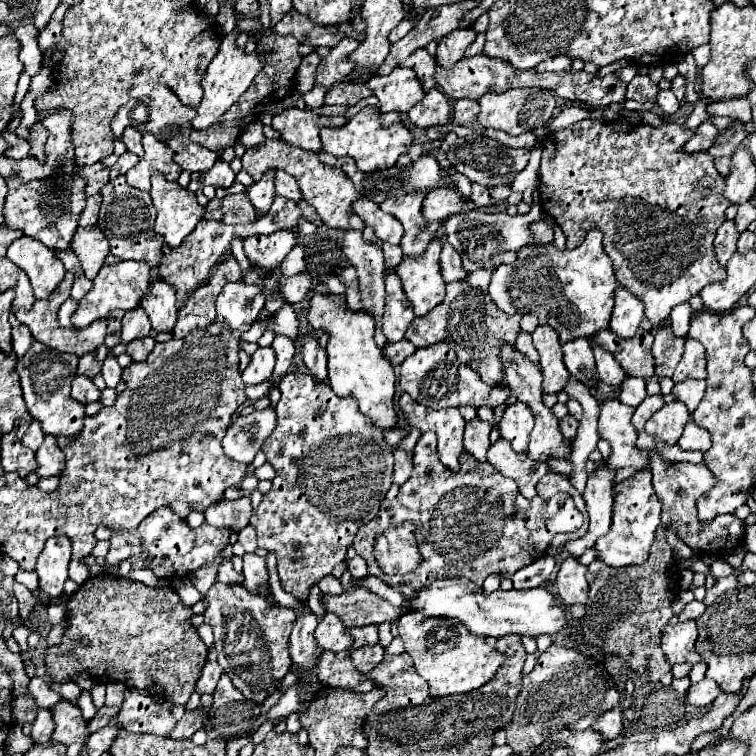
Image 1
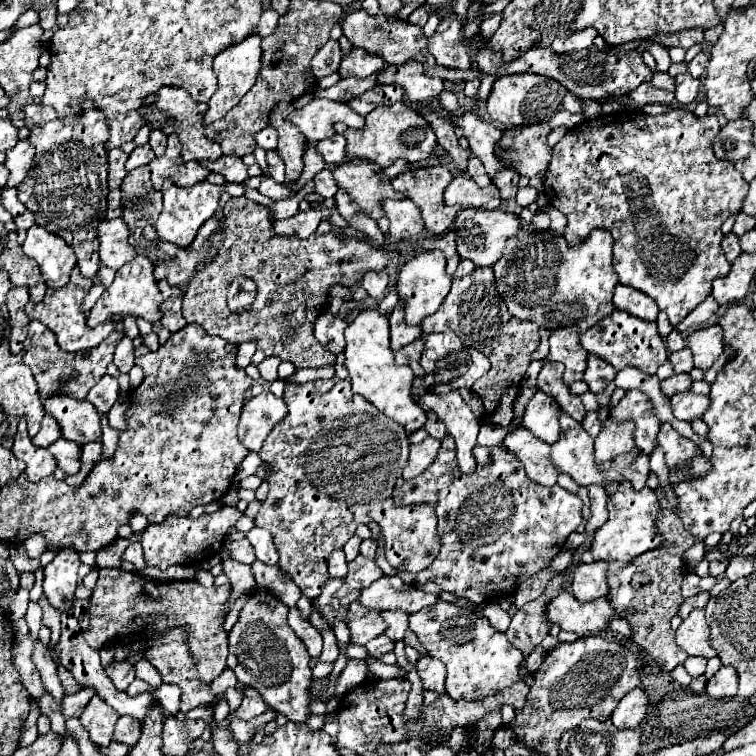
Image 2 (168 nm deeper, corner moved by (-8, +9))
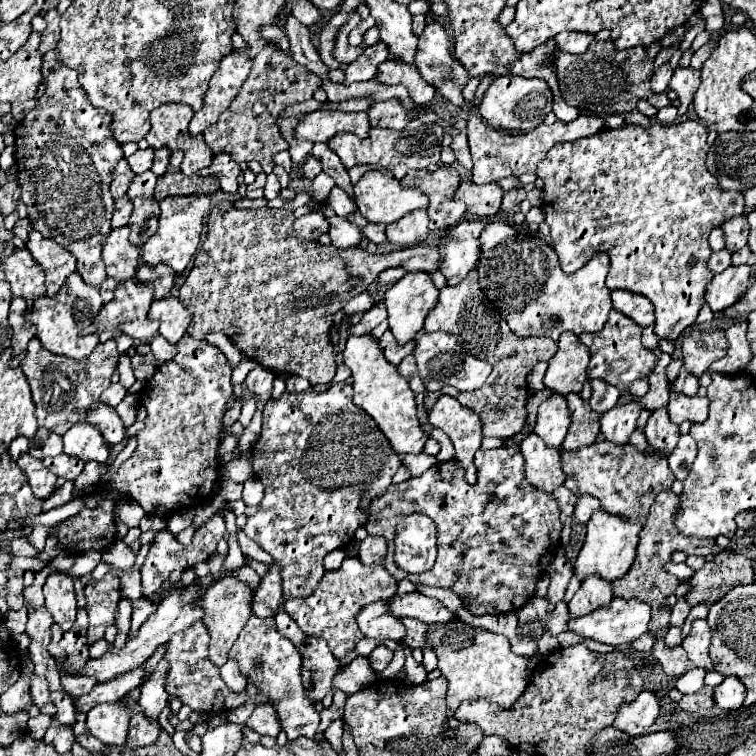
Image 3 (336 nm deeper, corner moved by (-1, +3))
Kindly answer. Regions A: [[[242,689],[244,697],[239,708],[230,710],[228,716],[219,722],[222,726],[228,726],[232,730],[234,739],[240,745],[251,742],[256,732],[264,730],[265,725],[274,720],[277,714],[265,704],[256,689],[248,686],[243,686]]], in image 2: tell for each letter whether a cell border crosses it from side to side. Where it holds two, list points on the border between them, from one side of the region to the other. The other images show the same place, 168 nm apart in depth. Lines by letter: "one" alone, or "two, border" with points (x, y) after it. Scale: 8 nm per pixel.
A: two, border (268, 707), (262, 714), (251, 719), (233, 719), (227, 725)

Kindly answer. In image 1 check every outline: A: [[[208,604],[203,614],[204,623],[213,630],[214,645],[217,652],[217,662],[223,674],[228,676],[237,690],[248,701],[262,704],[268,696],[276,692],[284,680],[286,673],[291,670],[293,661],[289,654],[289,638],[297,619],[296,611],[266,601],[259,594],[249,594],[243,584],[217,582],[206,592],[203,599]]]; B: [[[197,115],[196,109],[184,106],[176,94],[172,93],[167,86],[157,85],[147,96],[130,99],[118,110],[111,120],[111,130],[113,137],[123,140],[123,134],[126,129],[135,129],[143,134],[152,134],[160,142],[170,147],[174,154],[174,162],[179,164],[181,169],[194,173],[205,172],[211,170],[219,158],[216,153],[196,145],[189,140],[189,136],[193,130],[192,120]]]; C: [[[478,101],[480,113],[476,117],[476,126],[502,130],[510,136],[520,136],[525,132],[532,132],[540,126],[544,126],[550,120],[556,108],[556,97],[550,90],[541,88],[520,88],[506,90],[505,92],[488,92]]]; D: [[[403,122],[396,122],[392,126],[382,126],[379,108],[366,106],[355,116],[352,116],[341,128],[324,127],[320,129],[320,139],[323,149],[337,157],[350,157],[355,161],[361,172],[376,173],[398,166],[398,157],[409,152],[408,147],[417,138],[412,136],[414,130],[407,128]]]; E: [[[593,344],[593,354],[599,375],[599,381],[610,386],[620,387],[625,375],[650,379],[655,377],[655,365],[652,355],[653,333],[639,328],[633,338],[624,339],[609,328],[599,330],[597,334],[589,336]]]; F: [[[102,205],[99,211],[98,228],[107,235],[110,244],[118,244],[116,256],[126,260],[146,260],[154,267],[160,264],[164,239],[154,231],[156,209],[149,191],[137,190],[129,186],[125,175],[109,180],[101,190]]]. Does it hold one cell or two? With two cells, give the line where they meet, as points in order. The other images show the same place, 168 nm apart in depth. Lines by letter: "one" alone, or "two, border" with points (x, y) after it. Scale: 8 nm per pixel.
A: one
B: one
C: one
D: one
E: two, border (593, 344), (603, 347), (621, 366), (625, 374)
F: one

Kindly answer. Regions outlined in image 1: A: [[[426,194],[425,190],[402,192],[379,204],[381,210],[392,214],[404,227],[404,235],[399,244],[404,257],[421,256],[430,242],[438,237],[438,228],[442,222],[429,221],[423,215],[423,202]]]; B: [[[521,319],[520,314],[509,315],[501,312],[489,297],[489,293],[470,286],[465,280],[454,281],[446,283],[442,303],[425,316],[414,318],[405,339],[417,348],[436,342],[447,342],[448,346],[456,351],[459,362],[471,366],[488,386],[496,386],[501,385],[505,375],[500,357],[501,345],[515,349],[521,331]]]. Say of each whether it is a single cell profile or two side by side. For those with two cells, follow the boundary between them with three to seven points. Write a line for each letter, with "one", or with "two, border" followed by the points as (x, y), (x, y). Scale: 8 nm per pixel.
A: one
B: one

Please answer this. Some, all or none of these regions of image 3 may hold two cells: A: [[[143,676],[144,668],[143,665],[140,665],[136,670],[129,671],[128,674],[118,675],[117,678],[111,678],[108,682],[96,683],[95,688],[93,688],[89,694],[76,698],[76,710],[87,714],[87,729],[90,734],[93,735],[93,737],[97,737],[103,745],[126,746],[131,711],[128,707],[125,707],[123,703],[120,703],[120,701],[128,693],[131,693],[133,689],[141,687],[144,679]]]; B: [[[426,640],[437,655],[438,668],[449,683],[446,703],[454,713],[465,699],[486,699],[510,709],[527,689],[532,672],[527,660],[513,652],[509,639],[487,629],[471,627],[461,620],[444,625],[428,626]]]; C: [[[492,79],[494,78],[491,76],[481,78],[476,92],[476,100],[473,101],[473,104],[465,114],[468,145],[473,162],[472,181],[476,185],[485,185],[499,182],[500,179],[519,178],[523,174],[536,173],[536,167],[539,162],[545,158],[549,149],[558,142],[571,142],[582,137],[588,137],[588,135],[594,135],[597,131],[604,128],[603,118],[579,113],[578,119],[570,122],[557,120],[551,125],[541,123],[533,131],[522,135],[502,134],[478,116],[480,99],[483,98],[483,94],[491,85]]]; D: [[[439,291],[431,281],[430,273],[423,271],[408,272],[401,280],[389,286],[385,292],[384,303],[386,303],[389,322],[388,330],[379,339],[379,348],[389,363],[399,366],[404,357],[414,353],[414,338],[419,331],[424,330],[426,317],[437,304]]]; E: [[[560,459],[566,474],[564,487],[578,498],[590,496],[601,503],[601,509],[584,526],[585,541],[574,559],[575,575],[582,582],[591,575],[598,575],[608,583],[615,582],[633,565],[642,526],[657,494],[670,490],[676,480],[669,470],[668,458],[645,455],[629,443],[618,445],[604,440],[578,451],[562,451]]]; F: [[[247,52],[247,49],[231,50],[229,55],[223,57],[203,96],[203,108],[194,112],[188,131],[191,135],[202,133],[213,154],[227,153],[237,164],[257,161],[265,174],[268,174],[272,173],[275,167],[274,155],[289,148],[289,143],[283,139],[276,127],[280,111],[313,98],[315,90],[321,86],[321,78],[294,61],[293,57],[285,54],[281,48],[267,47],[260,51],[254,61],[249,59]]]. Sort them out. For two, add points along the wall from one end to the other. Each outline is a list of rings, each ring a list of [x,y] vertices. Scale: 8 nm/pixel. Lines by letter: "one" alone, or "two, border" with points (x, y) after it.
A: two, border (119, 702), (97, 703), (86, 713)
B: one
C: one
D: two, border (388, 330), (400, 345), (411, 339), (413, 340)
E: two, border (601, 508), (621, 516), (641, 526)
F: two, border (252, 61), (252, 66), (237, 94), (218, 119), (202, 134)

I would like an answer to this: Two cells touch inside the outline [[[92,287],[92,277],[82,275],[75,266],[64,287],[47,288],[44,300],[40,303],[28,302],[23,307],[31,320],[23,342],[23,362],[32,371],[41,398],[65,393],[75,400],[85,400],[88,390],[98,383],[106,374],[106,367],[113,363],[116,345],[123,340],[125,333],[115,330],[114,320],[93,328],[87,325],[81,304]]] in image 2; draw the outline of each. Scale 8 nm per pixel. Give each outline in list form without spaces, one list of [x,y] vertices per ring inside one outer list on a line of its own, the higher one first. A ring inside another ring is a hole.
[[[75,266],[71,271],[69,282],[64,287],[59,289],[47,288],[44,300],[40,303],[28,302],[23,307],[24,313],[30,320],[44,323],[54,333],[58,346],[63,351],[75,352],[80,351],[80,349],[96,347],[115,331],[116,323],[114,320],[109,320],[93,328],[87,325],[87,318],[81,310],[81,304],[89,292],[88,290],[92,287],[92,277],[82,275],[78,266]]]
[[[31,320],[28,323],[27,337],[23,342],[23,362],[32,371],[41,398],[65,393],[75,400],[85,400],[88,390],[106,374],[106,367],[113,363],[116,345],[123,340],[125,333],[114,331],[100,345],[80,351],[67,352],[60,349],[56,337],[44,323]]]

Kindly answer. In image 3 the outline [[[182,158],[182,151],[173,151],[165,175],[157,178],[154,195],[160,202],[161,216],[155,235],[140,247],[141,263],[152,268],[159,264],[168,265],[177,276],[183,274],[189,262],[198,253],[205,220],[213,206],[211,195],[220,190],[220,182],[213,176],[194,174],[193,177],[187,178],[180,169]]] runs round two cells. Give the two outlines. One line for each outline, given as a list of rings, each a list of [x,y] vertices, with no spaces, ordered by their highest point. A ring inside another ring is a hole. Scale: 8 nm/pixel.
[[[173,151],[171,153],[169,167],[165,175],[157,178],[154,195],[157,201],[172,196],[189,196],[189,195],[213,195],[220,190],[220,182],[216,178],[203,177],[200,174],[194,174],[193,177],[187,178],[181,172],[182,151]]]
[[[209,195],[172,196],[161,200],[157,231],[140,247],[141,263],[152,268],[159,264],[168,265],[175,275],[182,275],[200,248],[205,220],[213,206],[211,200]]]

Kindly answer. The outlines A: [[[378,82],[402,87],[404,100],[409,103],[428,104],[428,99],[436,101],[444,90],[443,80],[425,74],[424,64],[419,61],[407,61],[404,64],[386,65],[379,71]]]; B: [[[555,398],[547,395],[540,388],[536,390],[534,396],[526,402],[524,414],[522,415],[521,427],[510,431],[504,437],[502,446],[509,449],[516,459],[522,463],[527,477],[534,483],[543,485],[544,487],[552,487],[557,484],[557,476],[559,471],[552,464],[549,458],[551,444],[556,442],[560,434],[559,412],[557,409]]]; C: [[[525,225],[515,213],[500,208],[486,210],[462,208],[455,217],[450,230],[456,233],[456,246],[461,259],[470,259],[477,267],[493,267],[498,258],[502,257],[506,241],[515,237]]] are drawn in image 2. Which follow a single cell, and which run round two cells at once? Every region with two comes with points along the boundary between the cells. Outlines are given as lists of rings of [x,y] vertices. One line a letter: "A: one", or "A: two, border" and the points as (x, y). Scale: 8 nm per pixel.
A: one
B: two, border (522, 426), (536, 436), (550, 444)
C: one

